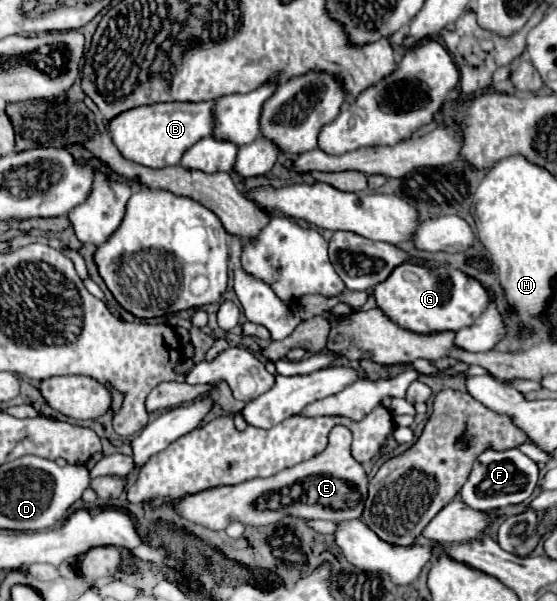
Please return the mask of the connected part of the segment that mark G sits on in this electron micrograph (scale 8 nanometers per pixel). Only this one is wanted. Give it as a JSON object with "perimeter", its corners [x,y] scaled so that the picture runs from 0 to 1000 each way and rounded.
{"perimeter":[[[718,439],[700,459],[671,476],[675,509],[718,546],[750,556],[819,552],[844,542],[876,512],[876,486],[862,466],[811,443],[758,446],[758,439]]]}

